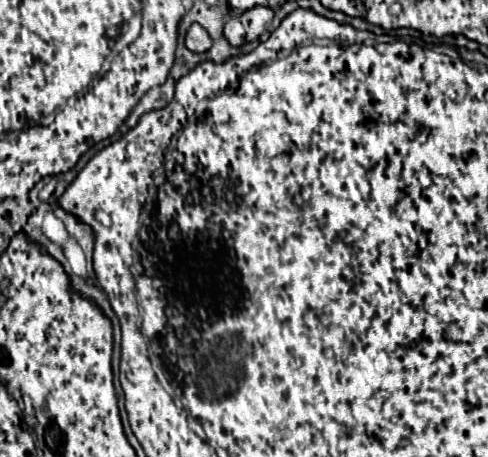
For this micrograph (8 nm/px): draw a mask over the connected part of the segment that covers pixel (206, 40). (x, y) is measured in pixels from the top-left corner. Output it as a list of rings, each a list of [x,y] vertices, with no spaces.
[[[192,23],[192,27],[186,33],[186,47],[194,53],[206,53],[214,45],[212,37],[206,33],[206,29],[200,23]]]

